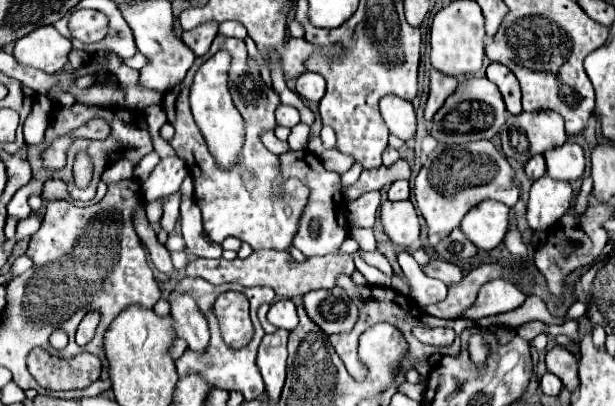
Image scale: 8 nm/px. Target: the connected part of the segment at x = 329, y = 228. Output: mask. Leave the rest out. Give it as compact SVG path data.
M302 149L302 151L288 151L280 155L280 177L284 179L298 177L312 191L310 201L304 209L304 219L300 221L300 229L294 237L294 247L300 249L306 257L340 253L340 245L348 237L346 199L340 195L340 175L324 169L322 161L314 153Z

